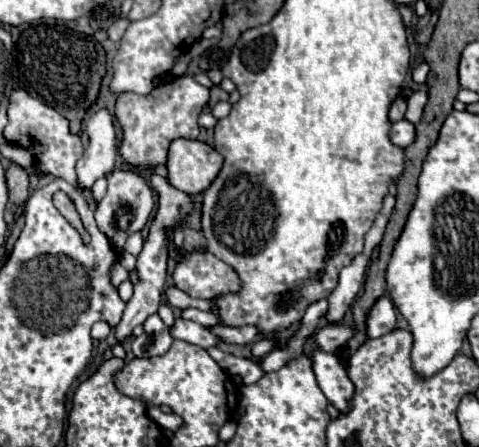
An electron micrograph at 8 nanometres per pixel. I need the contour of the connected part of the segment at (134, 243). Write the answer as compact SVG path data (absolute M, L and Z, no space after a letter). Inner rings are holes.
M134 233L134 235L128 237L128 241L126 241L126 245L124 245L124 251L132 253L132 255L138 255L140 249L142 249L142 243L144 243L142 235L140 235L140 233Z

